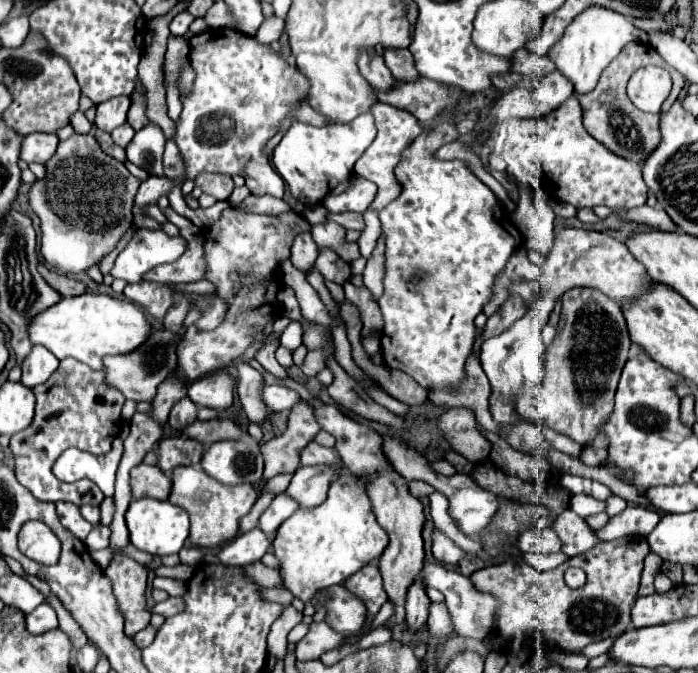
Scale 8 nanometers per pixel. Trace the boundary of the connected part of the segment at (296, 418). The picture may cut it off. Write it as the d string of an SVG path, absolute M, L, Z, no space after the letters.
M298 401L288 415L288 427L280 437L270 439L262 445L266 459L264 477L270 479L280 473L292 473L300 467L302 449L314 439L320 425L314 421L312 407L306 401Z

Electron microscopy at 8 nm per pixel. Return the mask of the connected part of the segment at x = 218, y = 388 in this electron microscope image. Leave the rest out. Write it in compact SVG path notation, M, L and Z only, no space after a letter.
M212 373L188 385L188 397L198 407L228 409L234 401L234 379L228 373Z

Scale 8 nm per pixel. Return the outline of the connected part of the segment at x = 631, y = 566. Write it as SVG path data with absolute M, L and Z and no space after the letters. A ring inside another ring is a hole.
M624 537L598 543L594 549L570 557L566 563L550 571L536 571L530 563L524 563L524 559L514 559L502 565L480 569L472 573L470 579L478 591L490 593L500 601L494 635L502 637L504 653L516 647L514 635L520 635L524 643L534 633L544 637L560 651L576 653L594 641L618 637L630 627L630 605L638 593L646 555L648 543L644 537ZM568 567L580 567L586 571L588 581L582 589L572 591L566 587L564 571Z

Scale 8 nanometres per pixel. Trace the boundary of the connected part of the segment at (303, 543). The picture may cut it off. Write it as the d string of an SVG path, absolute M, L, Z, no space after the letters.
M344 475L330 483L328 499L314 509L298 509L276 531L272 543L274 555L280 563L284 587L305 603L303 614L312 616L315 609L310 599L326 587L344 583L358 569L378 559L388 545L388 535L376 523L370 511L370 499L364 483L352 475Z

